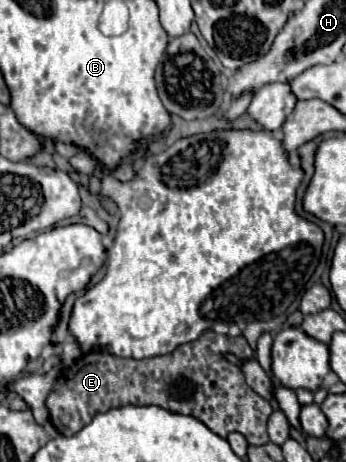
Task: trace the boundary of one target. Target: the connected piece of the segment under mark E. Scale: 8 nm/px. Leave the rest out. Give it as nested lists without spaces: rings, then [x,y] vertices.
[[[207,331],[195,343],[185,343],[171,355],[161,355],[159,359],[137,361],[119,359],[111,353],[87,353],[59,373],[47,397],[49,421],[61,435],[75,435],[95,413],[123,405],[157,405],[171,413],[199,419],[223,439],[237,431],[249,445],[265,445],[269,443],[267,419],[273,413],[273,405],[245,383],[241,367],[227,359],[229,353],[239,359],[253,359],[245,337],[219,335],[215,331]]]

